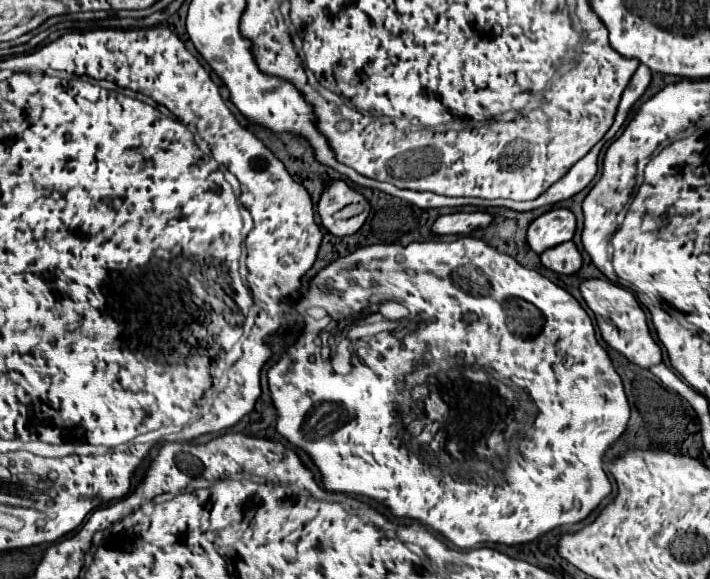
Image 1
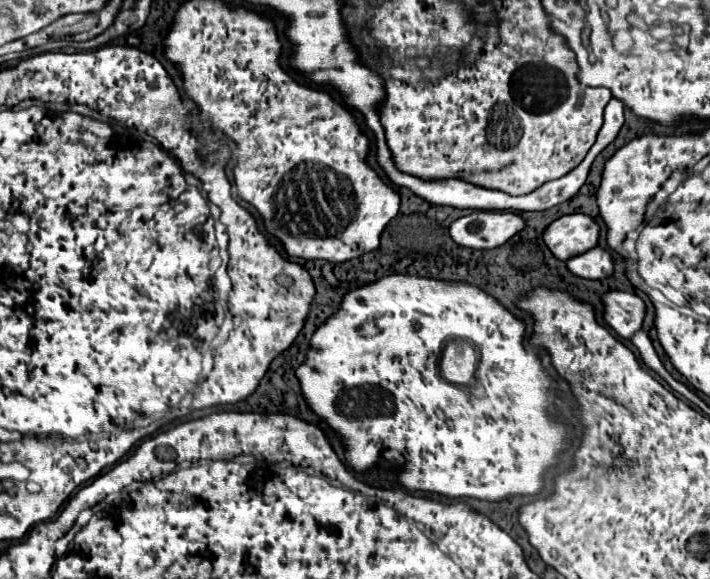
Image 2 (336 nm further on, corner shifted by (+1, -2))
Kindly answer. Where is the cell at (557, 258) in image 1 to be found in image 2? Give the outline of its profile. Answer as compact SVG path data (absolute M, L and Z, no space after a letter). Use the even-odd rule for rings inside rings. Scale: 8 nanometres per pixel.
M591 248L579 256L573 256L565 264L571 274L589 280L601 280L613 274L613 258L603 248Z

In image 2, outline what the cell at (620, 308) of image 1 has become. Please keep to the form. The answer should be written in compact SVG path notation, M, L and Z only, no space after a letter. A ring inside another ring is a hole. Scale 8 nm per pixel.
M609 290L601 296L603 320L625 340L641 330L645 318L645 304L637 294Z

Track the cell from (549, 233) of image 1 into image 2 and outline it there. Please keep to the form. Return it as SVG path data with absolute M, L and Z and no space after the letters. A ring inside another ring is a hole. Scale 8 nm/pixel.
M567 214L553 220L545 232L543 240L555 258L567 260L581 252L597 246L599 226L587 214Z

